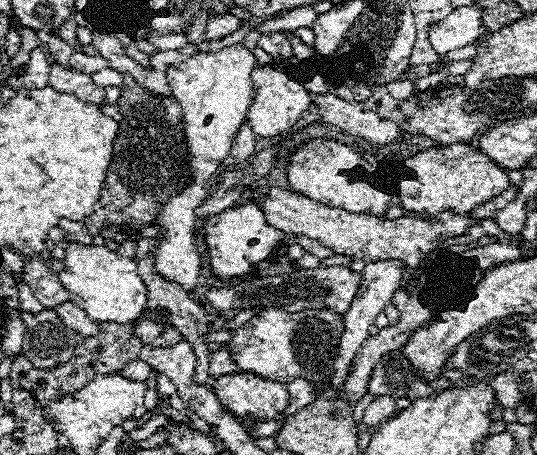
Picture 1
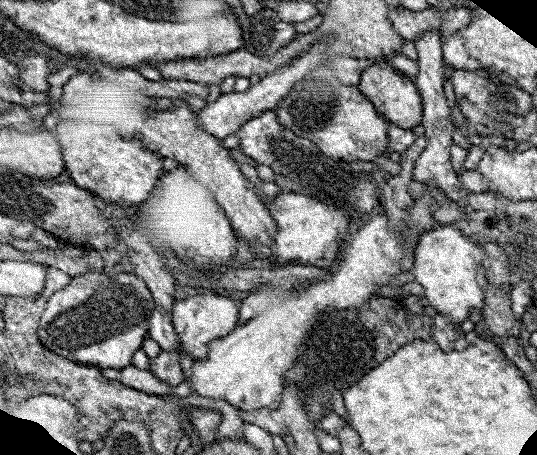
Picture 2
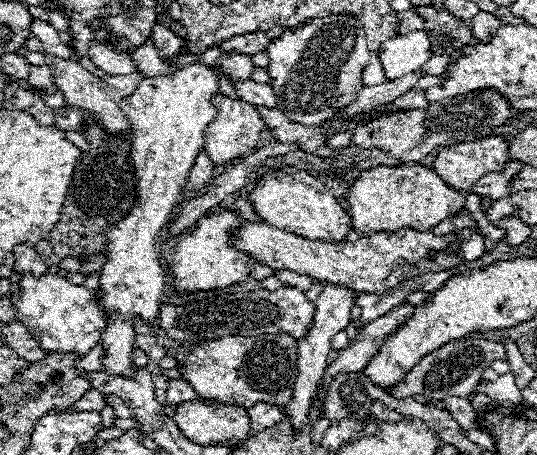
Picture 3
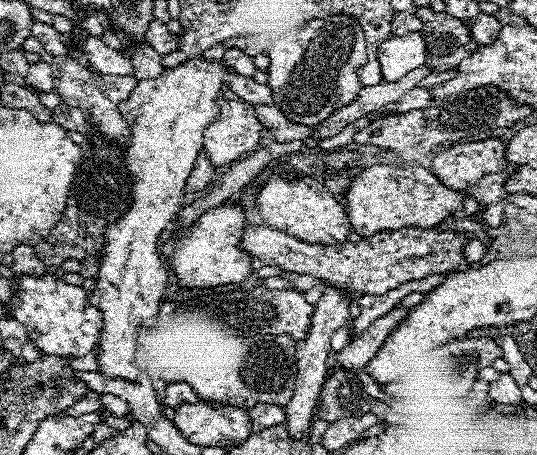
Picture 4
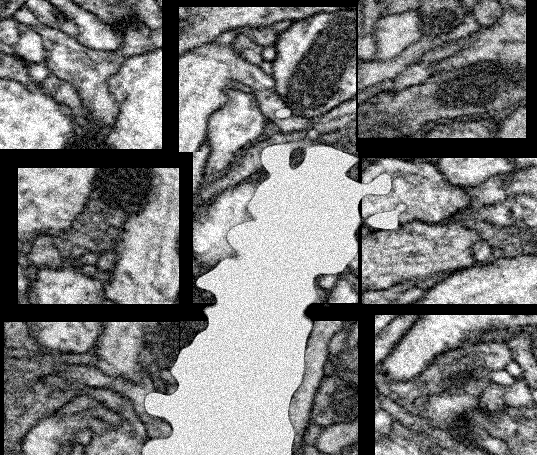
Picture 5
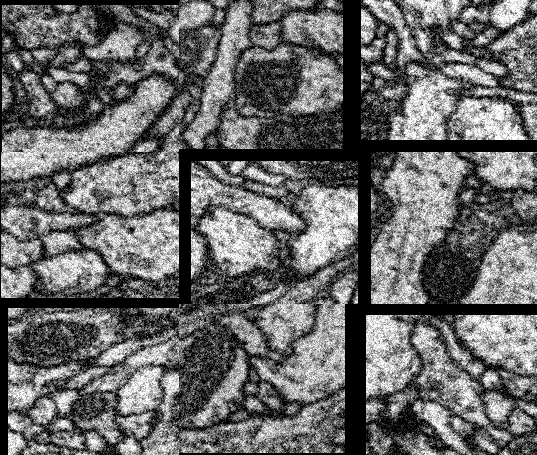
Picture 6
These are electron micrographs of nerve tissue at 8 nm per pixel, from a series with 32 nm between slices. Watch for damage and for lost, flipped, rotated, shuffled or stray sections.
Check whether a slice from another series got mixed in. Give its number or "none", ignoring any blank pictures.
none

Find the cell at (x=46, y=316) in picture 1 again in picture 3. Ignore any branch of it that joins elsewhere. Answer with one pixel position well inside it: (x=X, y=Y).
(x=3, y=364)

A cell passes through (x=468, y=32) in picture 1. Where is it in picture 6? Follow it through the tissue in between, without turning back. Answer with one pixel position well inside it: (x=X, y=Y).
(x=143, y=392)

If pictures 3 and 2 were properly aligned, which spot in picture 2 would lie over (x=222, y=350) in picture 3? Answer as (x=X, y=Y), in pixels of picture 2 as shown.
(x=342, y=146)

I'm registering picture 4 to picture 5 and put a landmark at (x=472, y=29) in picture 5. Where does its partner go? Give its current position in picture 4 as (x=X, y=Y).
(x=473, y=50)

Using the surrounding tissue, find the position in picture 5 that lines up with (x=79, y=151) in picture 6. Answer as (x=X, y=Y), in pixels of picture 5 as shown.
(x=468, y=295)

